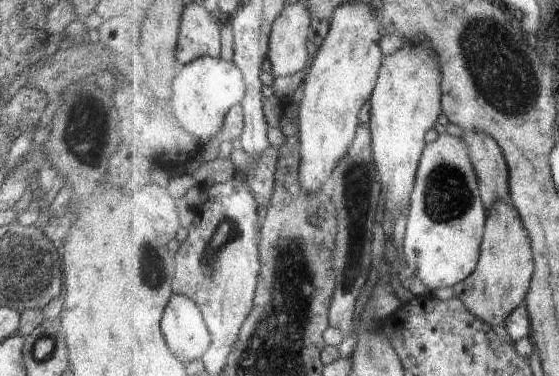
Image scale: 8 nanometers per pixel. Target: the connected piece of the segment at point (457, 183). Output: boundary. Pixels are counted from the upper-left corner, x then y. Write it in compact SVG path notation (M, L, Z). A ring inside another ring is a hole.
M448 133L441 134L434 143L426 147L414 191L415 197L403 244L409 268L414 277L420 278L430 290L454 288L469 279L478 268L489 219L488 209L482 200L479 176L472 160L470 145L467 145L465 138Z

